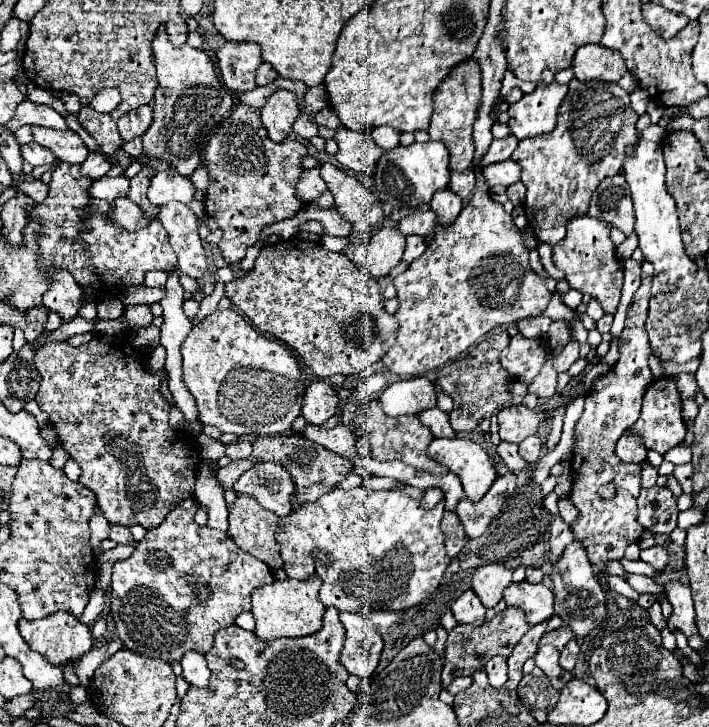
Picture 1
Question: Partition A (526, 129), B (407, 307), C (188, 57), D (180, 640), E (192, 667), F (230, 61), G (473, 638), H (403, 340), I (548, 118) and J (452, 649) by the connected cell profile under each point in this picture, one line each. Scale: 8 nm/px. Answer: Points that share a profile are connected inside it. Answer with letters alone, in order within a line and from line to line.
A I
B H
C
D
E
F
G J

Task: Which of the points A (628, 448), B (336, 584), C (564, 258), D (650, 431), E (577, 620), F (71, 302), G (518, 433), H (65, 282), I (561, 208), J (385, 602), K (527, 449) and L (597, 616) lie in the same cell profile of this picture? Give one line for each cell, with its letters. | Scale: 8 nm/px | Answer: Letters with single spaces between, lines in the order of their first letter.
A
B J
C
D
E L
F H
G
I
K

